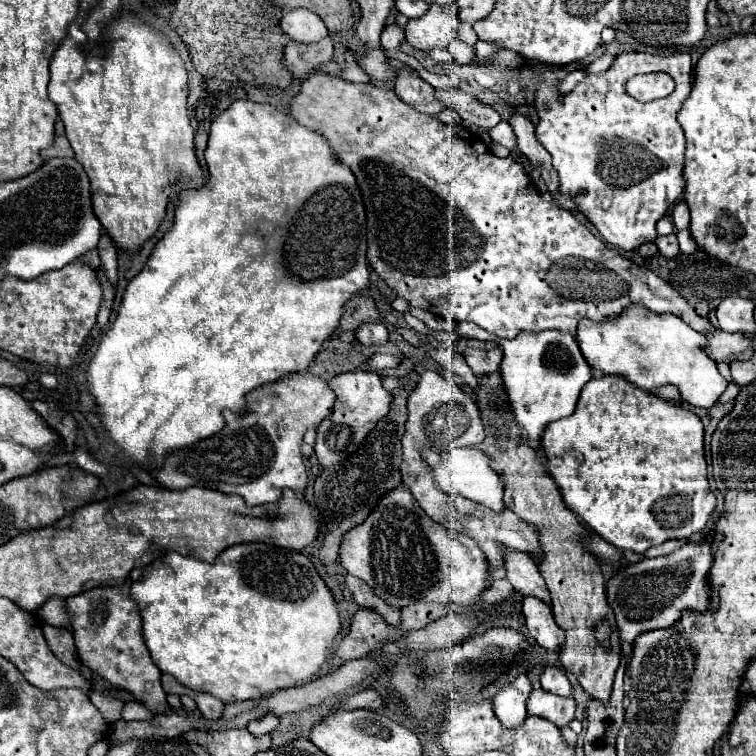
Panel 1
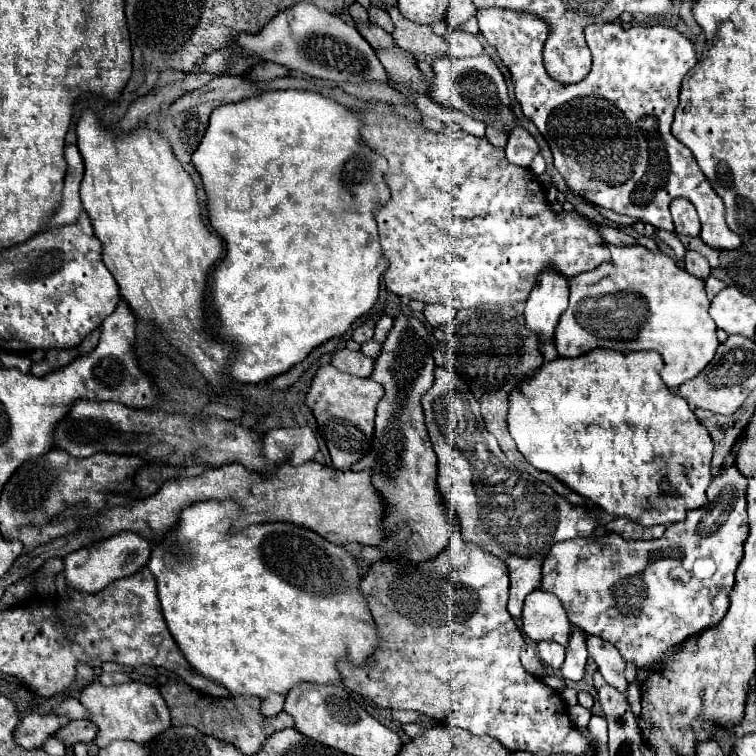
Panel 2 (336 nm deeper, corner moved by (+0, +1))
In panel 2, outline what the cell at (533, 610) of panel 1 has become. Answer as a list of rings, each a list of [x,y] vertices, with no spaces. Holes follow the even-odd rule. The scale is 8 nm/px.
[[[532,591],[524,601],[522,629],[532,641],[556,641],[558,645],[568,645],[572,633],[572,623],[568,621],[566,609],[560,605],[552,593]]]

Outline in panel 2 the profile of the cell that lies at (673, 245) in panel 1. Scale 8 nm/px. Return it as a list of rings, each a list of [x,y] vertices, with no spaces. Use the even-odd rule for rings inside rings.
[[[686,249],[686,255],[684,255],[684,267],[686,267],[688,273],[692,273],[692,275],[698,277],[698,279],[710,277],[710,265],[708,265],[708,261],[706,261],[700,253],[696,253],[696,251]]]

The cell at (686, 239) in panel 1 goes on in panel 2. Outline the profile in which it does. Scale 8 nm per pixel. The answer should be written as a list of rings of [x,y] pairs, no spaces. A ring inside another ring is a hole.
[[[482,9],[478,11],[478,25],[488,45],[496,49],[500,61],[508,67],[512,75],[514,95],[522,107],[522,113],[538,127],[538,131],[548,141],[554,155],[554,165],[560,167],[558,171],[562,175],[564,169],[570,169],[566,173],[566,183],[572,191],[578,191],[594,205],[636,217],[644,223],[654,225],[656,229],[666,231],[672,231],[674,225],[669,209],[670,201],[676,197],[684,197],[696,207],[700,215],[700,237],[706,245],[716,251],[738,249],[742,245],[740,237],[728,229],[724,221],[724,203],[696,165],[692,151],[676,141],[676,137],[672,137],[670,133],[670,125],[674,121],[674,111],[678,105],[680,83],[698,61],[694,43],[686,35],[670,27],[622,29],[618,23],[590,25],[584,29],[584,35],[594,57],[592,69],[580,83],[564,85],[560,81],[554,81],[546,73],[542,63],[542,47],[549,33],[544,21],[538,21],[530,13],[518,13],[510,9]]]

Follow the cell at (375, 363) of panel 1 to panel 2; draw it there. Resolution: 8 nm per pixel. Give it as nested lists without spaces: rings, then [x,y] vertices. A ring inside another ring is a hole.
[[[342,349],[334,355],[332,365],[340,369],[342,373],[350,373],[354,377],[370,377],[374,369],[374,359],[366,357],[362,351],[350,351]]]

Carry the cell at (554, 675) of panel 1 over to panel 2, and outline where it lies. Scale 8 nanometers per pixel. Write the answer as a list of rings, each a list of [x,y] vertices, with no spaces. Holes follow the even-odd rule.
[[[540,641],[538,653],[546,667],[550,667],[552,671],[560,671],[560,665],[564,663],[564,647],[562,645],[556,645],[554,641]]]

